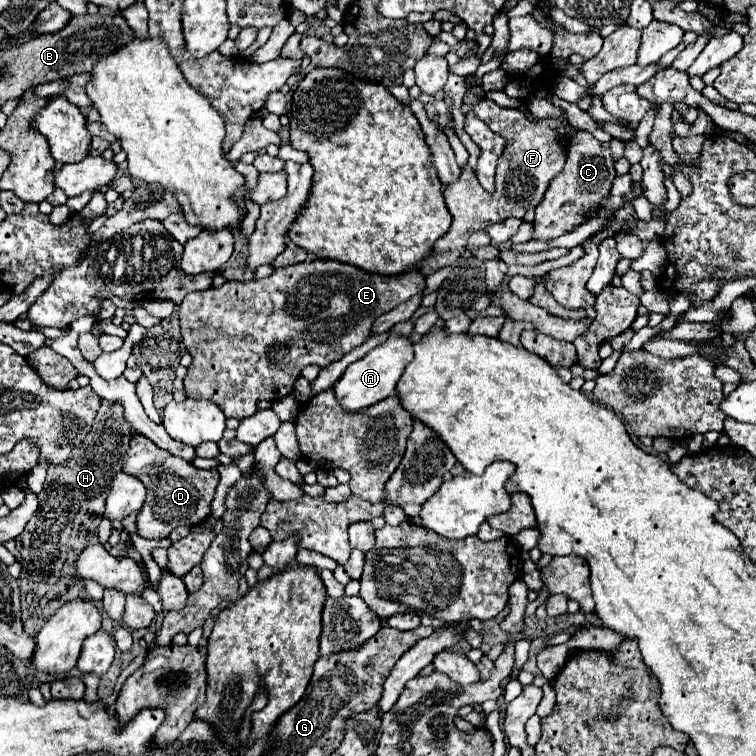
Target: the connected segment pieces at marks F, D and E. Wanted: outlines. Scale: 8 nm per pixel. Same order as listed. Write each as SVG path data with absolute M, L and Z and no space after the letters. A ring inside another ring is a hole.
M483 98L475 106L463 104L463 112L467 114L469 110L473 110L493 132L501 134L509 142L507 142L505 154L501 156L499 166L497 166L497 180L495 180L493 194L489 194L481 188L481 184L475 178L475 172L469 166L465 170L461 170L461 178L457 182L445 186L445 202L453 216L453 222L451 222L451 228L447 230L447 234L443 234L435 242L433 248L437 252L463 250L473 232L479 232L479 230L487 228L489 224L501 222L509 216L523 218L529 208L535 208L541 202L541 198L549 186L549 180L553 180L553 176L557 176L557 172L561 172L561 168L565 164L565 156L567 156L565 140L557 132L557 128L567 126L567 122L555 122L555 120L529 122L521 110L501 108L491 98Z
M137 434L131 438L123 470L137 476L147 488L147 500L137 514L137 534L141 538L161 540L177 526L197 526L209 518L215 488L219 484L219 472L215 468L199 470L191 462L157 448L151 440Z
M313 260L285 268L277 268L271 276L249 282L227 282L219 288L193 292L179 306L181 334L187 352L193 356L185 376L187 398L215 402L227 418L247 418L257 412L259 400L279 400L293 392L293 384L307 364L321 368L341 360L347 352L361 346L369 338L373 320L411 296L425 290L425 278L417 268L397 276L381 276L365 272L357 266L337 260Z

